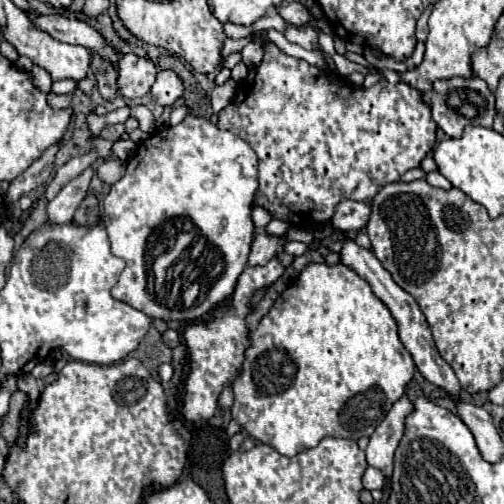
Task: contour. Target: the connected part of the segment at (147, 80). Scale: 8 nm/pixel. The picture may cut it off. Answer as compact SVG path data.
M124 54L118 68L118 92L126 98L140 98L152 88L156 74L158 68L152 60L136 54Z

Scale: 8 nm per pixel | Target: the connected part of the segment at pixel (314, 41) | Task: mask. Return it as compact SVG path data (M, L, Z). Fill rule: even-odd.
M288 26L284 36L286 36L288 42L292 42L292 44L300 44L300 46L306 48L306 50L314 50L314 48L318 48L318 34L316 34L316 30L312 30L310 26L304 26L304 28Z

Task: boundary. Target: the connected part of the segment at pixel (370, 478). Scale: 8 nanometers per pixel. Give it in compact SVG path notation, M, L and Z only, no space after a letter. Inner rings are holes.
M368 466L368 468L366 468L366 472L364 472L362 482L364 482L364 488L366 488L366 490L376 490L376 488L380 490L380 488L384 486L386 478L384 478L384 474L382 474L378 468Z

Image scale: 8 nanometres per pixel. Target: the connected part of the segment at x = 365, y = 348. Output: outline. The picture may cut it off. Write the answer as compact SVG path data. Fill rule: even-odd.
M342 262L328 266L328 264L308 264L298 278L286 288L286 292L276 300L276 304L272 306L272 310L260 320L258 328L252 332L252 344L246 350L246 360L244 360L244 368L242 374L238 376L238 380L234 382L234 404L230 408L232 418L256 440L276 448L280 454L284 456L296 456L308 448L314 448L322 438L326 436L334 436L334 438L352 438L358 440L362 436L370 436L378 424L384 420L384 416L388 414L388 410L392 408L392 404L406 392L410 380L414 378L416 372L416 364L410 356L410 352L406 350L406 346L400 342L398 338L398 326L394 316L390 314L390 310L386 308L386 304L374 296L370 284L366 280L362 280L354 270L346 268Z

